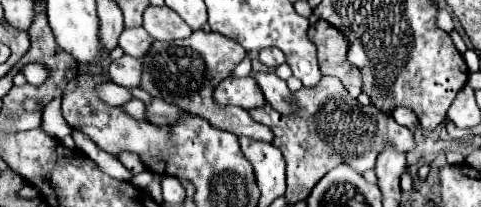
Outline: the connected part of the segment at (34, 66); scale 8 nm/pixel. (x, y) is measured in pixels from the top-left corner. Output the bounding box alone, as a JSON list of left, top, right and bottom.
[21,63,49,85]

